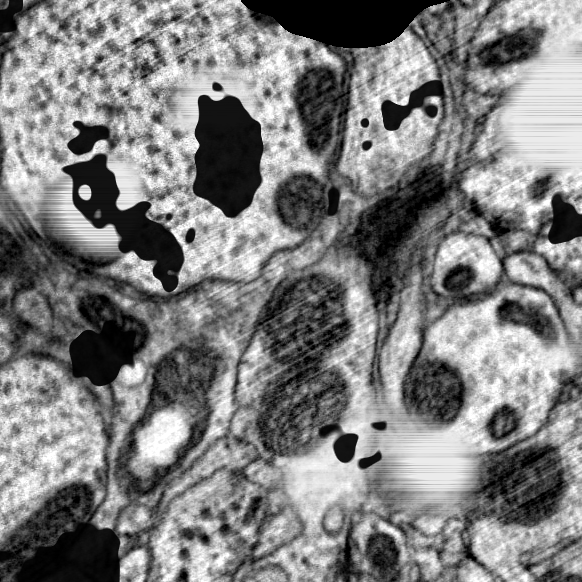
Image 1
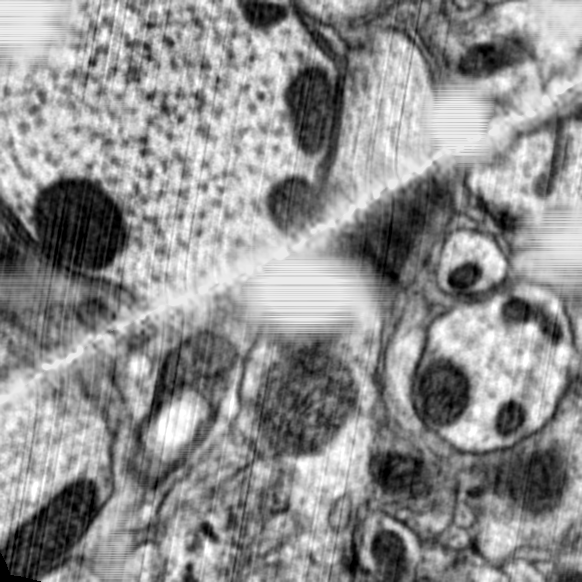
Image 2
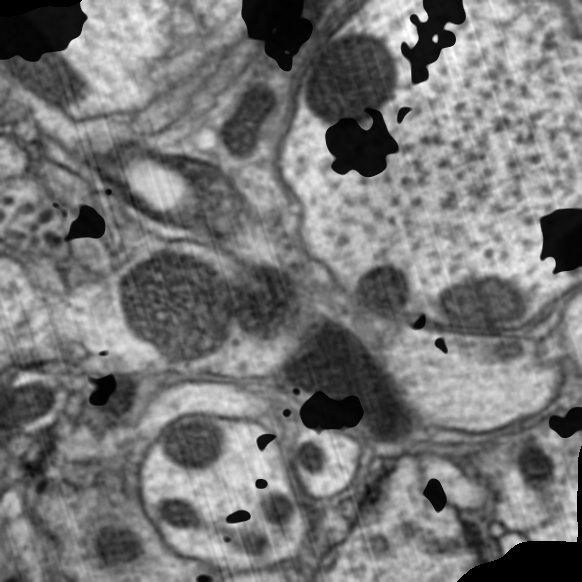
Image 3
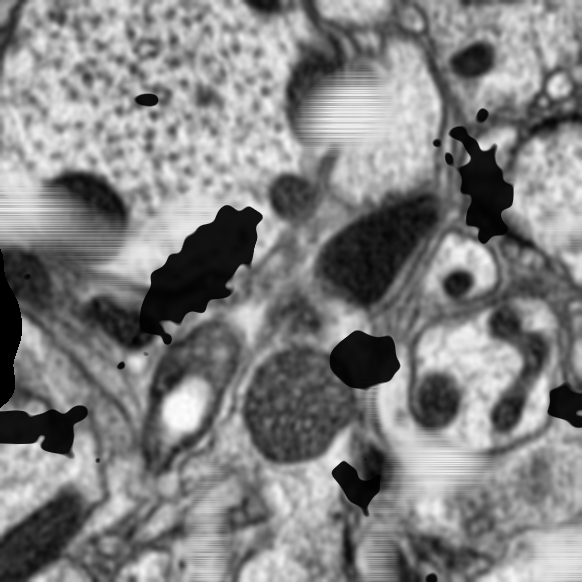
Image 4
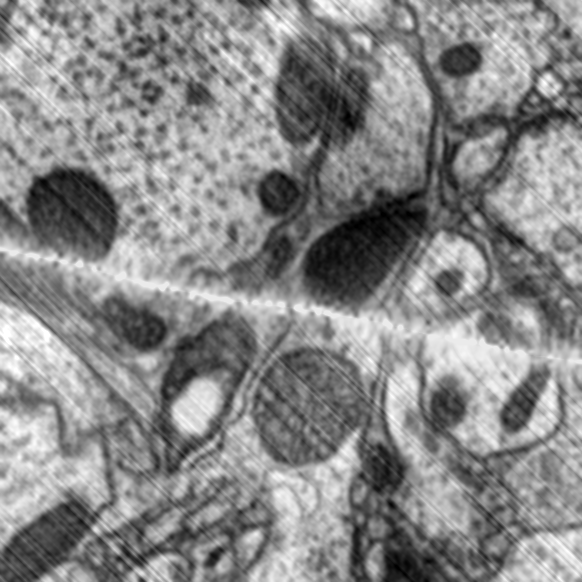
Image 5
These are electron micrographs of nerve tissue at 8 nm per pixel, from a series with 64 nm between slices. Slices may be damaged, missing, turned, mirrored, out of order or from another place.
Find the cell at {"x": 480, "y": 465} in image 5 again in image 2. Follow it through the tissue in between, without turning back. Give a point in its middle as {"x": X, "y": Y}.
{"x": 441, "y": 447}

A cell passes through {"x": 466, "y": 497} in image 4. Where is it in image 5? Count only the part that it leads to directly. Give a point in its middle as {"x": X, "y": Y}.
{"x": 494, "y": 496}

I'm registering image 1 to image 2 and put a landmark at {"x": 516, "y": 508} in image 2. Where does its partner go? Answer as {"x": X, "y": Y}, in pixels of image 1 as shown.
{"x": 510, "y": 512}

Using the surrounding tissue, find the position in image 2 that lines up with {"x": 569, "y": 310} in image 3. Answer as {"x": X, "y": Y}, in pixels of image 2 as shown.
{"x": 321, "y": 19}

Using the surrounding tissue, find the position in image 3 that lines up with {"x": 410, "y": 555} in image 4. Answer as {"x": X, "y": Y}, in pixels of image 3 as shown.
{"x": 35, "y": 426}

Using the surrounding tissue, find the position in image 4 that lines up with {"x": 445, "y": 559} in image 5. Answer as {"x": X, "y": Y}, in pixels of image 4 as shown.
{"x": 436, "y": 557}

